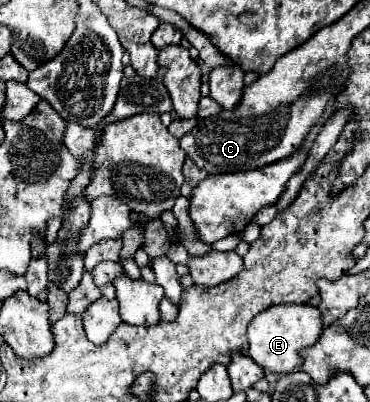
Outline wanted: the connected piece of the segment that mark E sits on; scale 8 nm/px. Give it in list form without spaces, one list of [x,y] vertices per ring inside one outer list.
[[[311,304],[271,306],[261,314],[257,314],[247,328],[249,356],[265,370],[271,370],[277,374],[289,374],[301,366],[299,352],[307,346],[313,346],[321,336],[321,332],[323,332],[323,320],[321,320],[319,308]]]

